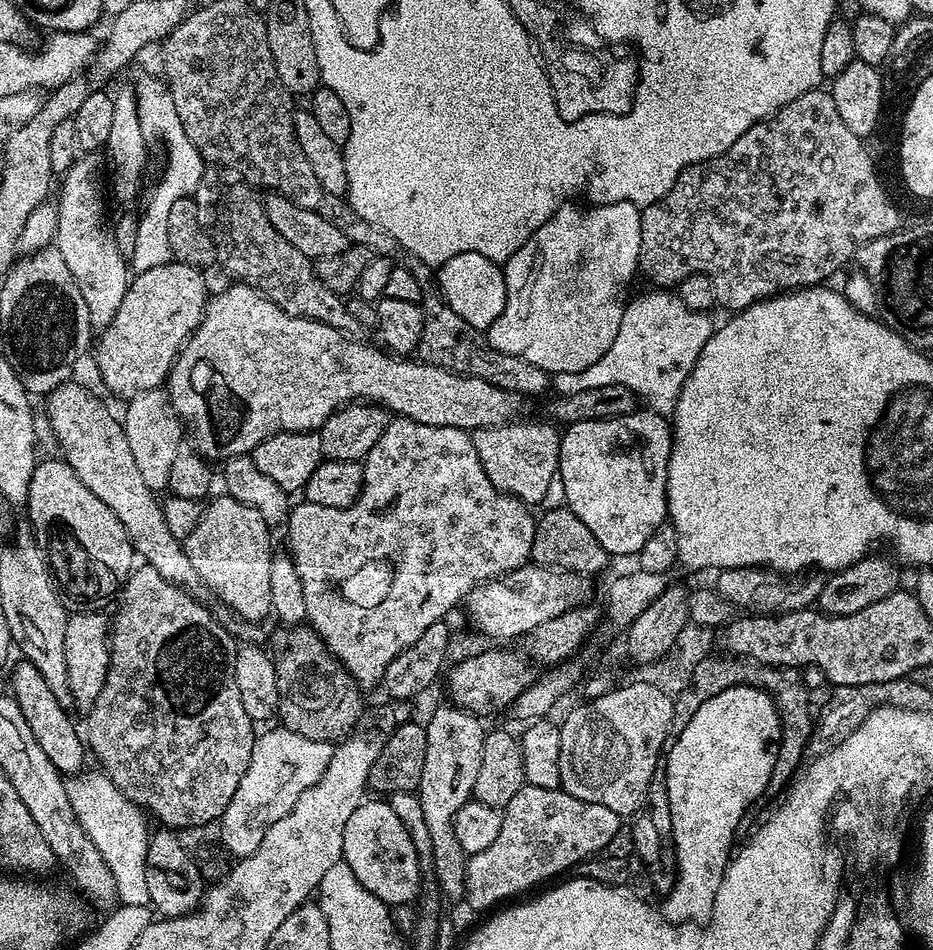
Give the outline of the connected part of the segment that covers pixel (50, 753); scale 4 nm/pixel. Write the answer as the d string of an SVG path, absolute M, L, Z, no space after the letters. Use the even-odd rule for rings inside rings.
M21 662L10 675L10 696L22 710L22 714L33 730L39 746L46 752L47 758L61 774L76 774L81 771L86 756L86 744L76 733L72 720L68 717L69 709L60 704L58 698L46 684L46 679L32 663ZM70 772L70 773L68 773Z

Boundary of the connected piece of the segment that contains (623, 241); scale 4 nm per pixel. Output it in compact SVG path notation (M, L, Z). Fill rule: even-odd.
M565 202L560 205L552 217L517 250L512 257L503 265L504 281L506 282L506 306L499 318L486 330L488 344L494 350L502 354L514 354L520 356L526 362L546 370L549 374L558 372L578 372L586 370L598 362L614 343L618 335L619 327L622 326L622 316L626 305L628 283L632 275L637 275L640 263L640 214L641 209L630 202L618 202L617 204L598 204L595 206L584 206L588 208L575 208L575 203Z

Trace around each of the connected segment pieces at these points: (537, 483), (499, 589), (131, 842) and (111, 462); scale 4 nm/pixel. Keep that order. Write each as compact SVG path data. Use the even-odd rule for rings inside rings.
M520 423L477 428L471 437L474 450L478 450L478 458L492 485L500 492L506 492L529 506L535 506L543 501L546 490L550 487L550 478L558 475L561 433L551 423Z
M529 562L503 578L477 584L466 597L468 616L473 626L492 640L512 640L515 636L524 638L534 630L534 626L542 626L542 622L558 618L558 614L566 610L581 607L588 592L584 580L583 575L575 572L541 568Z
M98 772L96 775L84 775L75 775L65 783L70 806L78 822L108 863L116 880L119 903L149 905L147 874L151 833L144 822L145 817L107 776Z
M74 380L64 381L54 391L47 393L45 400L48 420L60 446L61 457L78 474L79 480L106 503L122 522L133 551L171 584L180 586L196 599L205 599L207 588L184 552L181 541L170 532L161 501L145 485L138 471L123 423L114 418L98 397L74 383Z

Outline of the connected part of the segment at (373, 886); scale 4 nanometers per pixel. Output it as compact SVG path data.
M365 799L364 803L358 806L358 810L350 814L342 846L343 863L348 864L350 870L354 870L354 878L358 878L358 882L362 882L362 886L366 886L366 890L370 890L370 894L374 894L384 904L408 904L416 895L421 895L422 873L414 842L406 826L398 822L398 814L394 814L392 807L383 799Z

